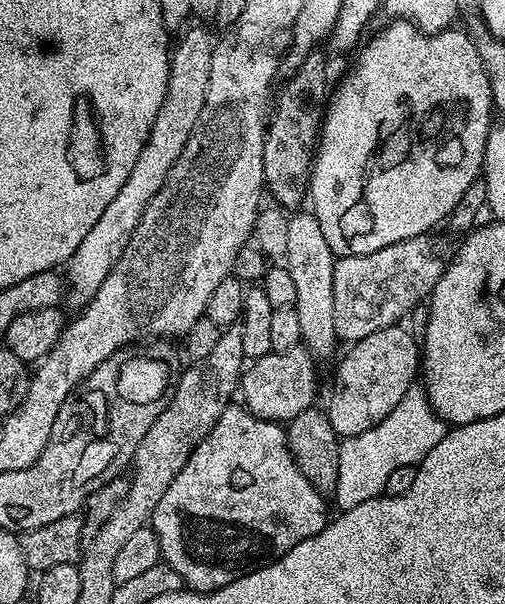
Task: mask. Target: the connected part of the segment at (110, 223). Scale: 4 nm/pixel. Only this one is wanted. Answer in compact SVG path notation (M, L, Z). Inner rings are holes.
M196 23L196 26L194 25L185 28L179 34L179 37L181 36L180 42L177 45L175 42L174 48L171 50L172 62L170 63L170 75L166 87L166 99L162 99L162 107L158 107L158 115L154 117L154 127L142 147L142 155L138 155L138 163L134 163L126 183L122 183L122 191L118 191L118 195L114 195L110 207L106 207L106 211L102 211L98 223L94 223L94 227L90 227L90 235L86 235L86 239L82 239L82 243L78 243L78 251L74 251L70 262L72 270L66 273L66 281L70 286L70 301L72 297L76 307L83 307L92 300L98 287L102 287L106 275L110 275L110 271L116 266L117 259L122 255L126 243L130 243L150 199L154 199L154 195L158 195L161 187L168 182L168 176L178 159L178 155L182 155L182 149L186 147L186 143L198 123L198 115L202 115L202 103L206 103L206 87L210 87L210 59L212 58L214 37L211 37L200 26L203 24Z

